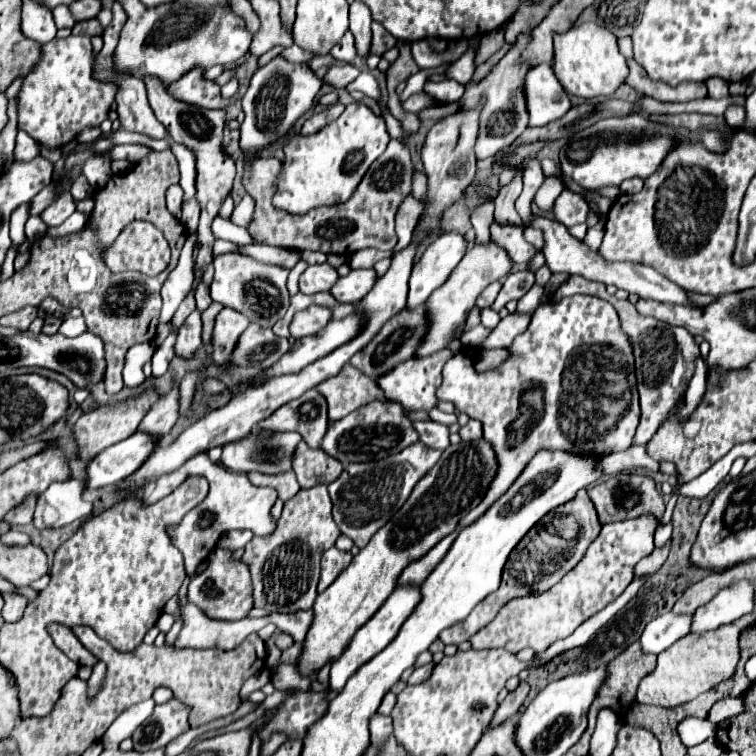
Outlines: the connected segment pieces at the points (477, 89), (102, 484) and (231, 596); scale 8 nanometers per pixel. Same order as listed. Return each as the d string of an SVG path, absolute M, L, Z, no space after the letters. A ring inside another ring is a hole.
M530 32L518 34L512 48L504 54L504 58L494 64L490 74L478 82L470 80L464 88L462 96L462 108L474 108L478 100L484 98L484 108L480 112L480 132L476 140L476 156L478 158L490 158L500 148L514 142L526 128L528 128L528 112L526 112L526 98L522 92L522 80L526 78L526 72L530 70L530 64L522 62L522 52L526 50L526 44L530 42Z
M134 432L130 438L102 450L86 468L86 490L116 486L142 466L154 446L156 440L152 436Z
M216 548L212 552L212 564L202 572L202 576L192 578L186 592L188 602L196 604L208 618L214 620L242 620L248 610L252 608L252 584L250 584L250 572L248 566L238 562L232 562L232 554Z

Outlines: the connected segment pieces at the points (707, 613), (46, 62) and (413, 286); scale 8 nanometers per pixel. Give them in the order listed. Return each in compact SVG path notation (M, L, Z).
M740 580L724 588L718 596L714 596L708 604L696 608L692 614L692 634L704 634L722 624L730 624L736 618L752 612L754 586L748 580Z
M88 36L54 38L42 46L38 66L30 70L18 92L18 128L30 134L38 144L62 148L70 144L84 128L100 126L118 94L118 84L94 80L94 50Z
M446 232L436 236L422 258L414 264L410 276L408 308L418 308L426 302L432 290L446 282L446 276L456 268L466 250L464 236L458 232Z

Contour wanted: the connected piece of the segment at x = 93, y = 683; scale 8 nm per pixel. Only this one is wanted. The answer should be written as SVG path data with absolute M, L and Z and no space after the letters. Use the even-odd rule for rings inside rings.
M96 662L94 670L92 670L92 676L90 676L90 680L88 680L88 684L90 684L90 694L96 692L98 684L100 684L102 678L104 678L104 672L106 672L106 664L104 664L104 662Z

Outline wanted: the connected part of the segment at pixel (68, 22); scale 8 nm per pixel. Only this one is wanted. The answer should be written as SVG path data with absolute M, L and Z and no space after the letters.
M58 6L58 8L52 10L52 14L54 14L54 20L56 20L58 28L72 28L76 24L68 6Z

